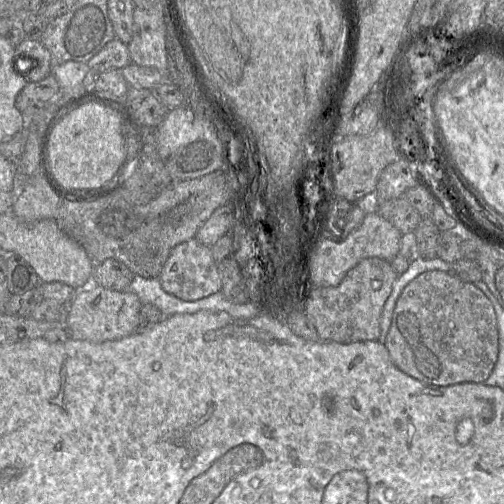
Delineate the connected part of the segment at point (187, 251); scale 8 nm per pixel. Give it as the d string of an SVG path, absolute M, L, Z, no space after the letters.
M196 238L179 243L171 250L159 279L166 292L186 301L207 297L220 291L222 287L211 247L202 244Z

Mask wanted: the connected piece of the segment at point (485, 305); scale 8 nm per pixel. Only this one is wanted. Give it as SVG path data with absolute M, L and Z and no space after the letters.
M423 272L399 296L385 346L395 366L422 383L483 383L499 354L493 304L475 284L461 281L449 272Z

